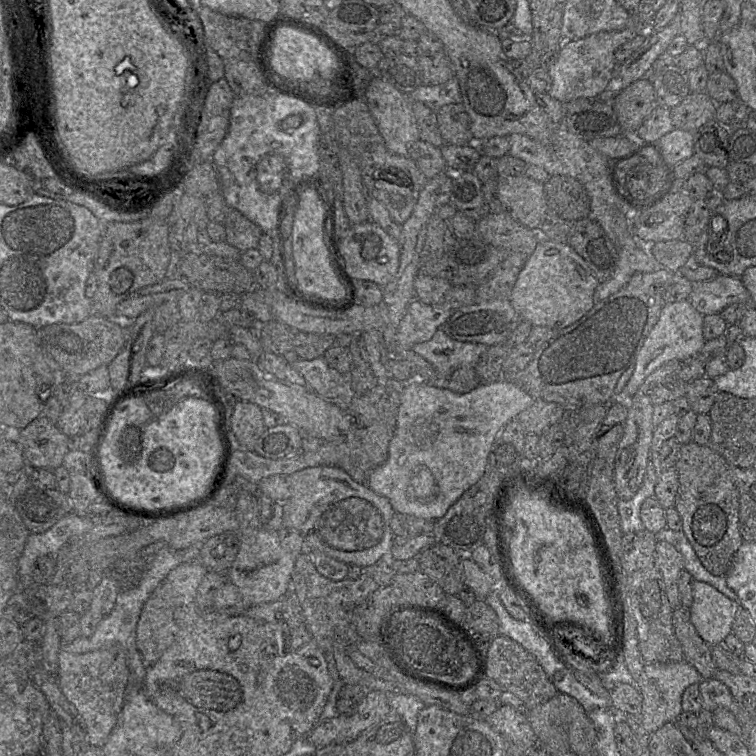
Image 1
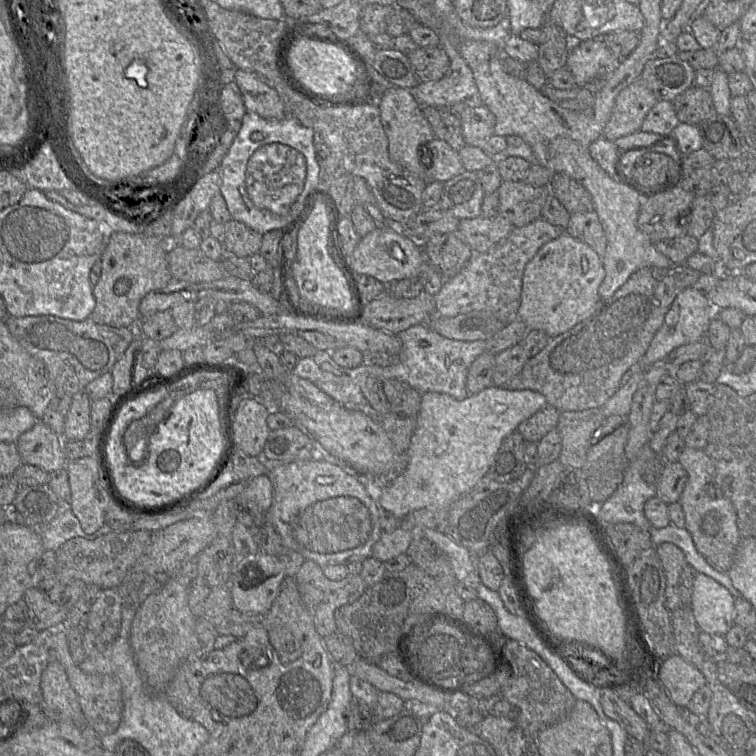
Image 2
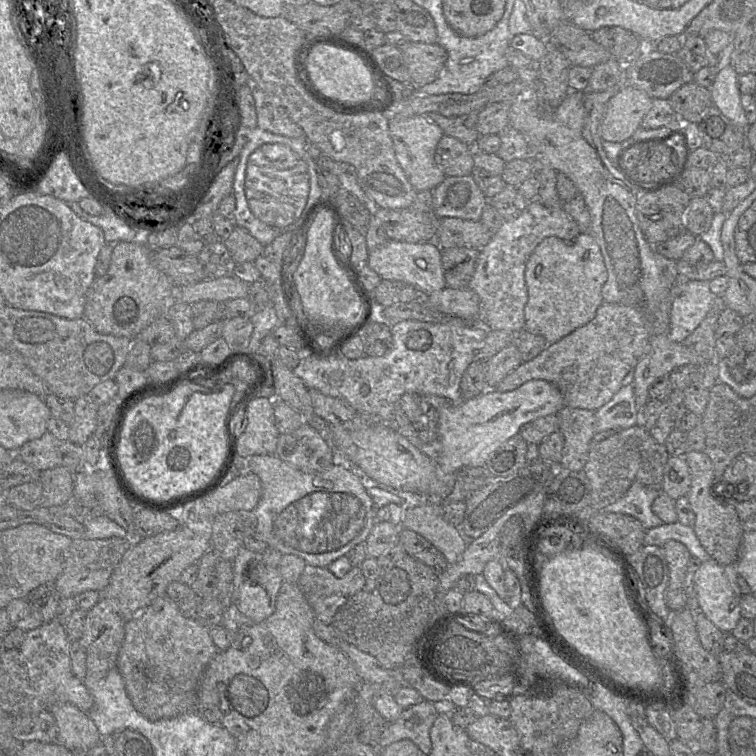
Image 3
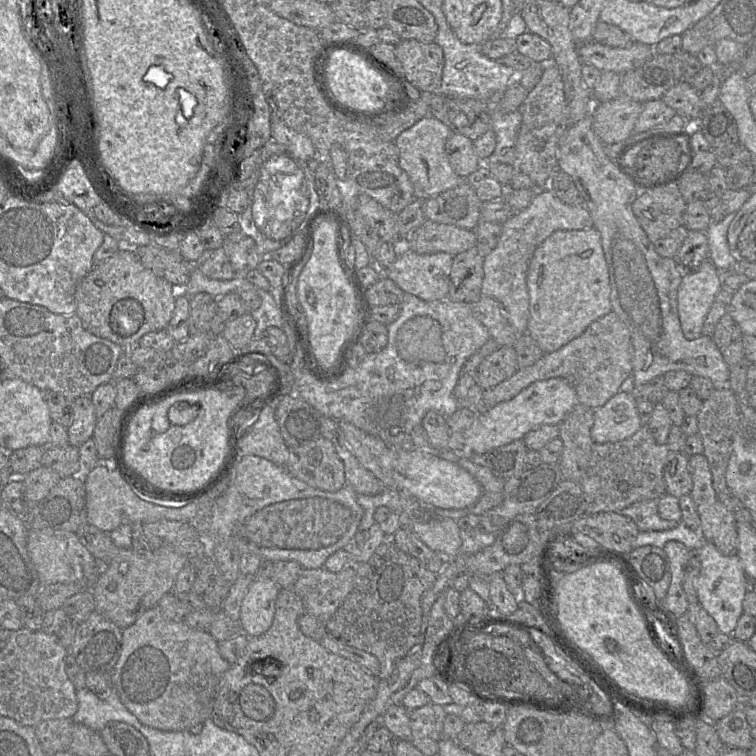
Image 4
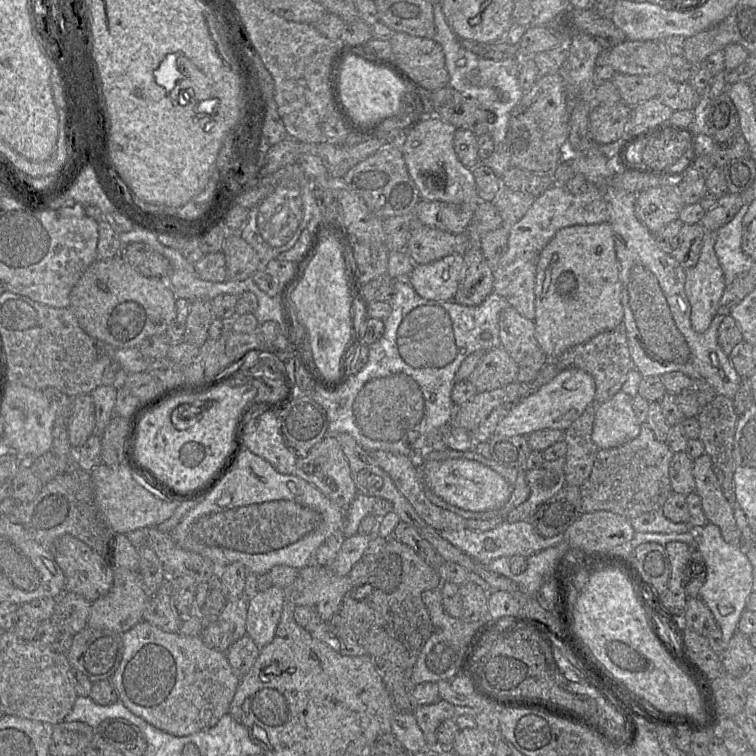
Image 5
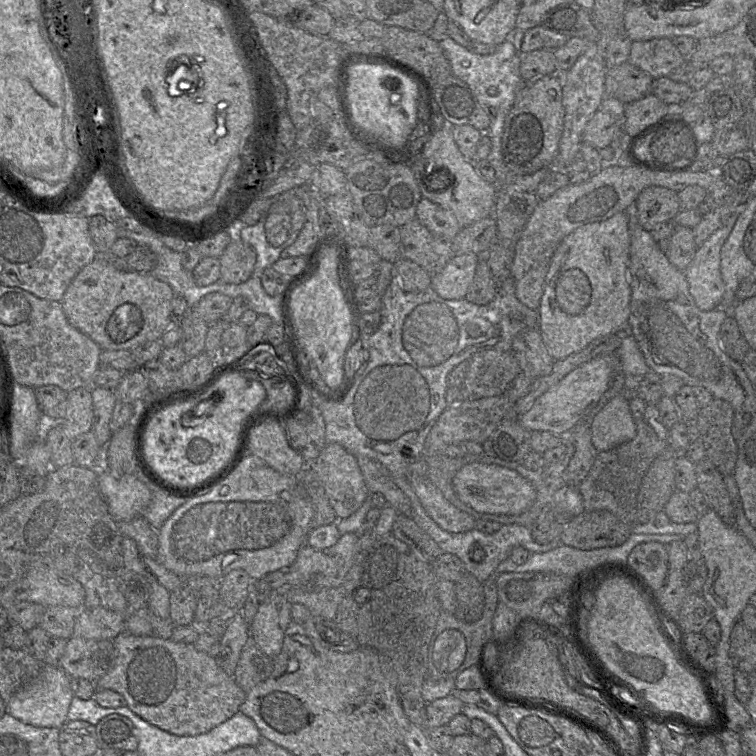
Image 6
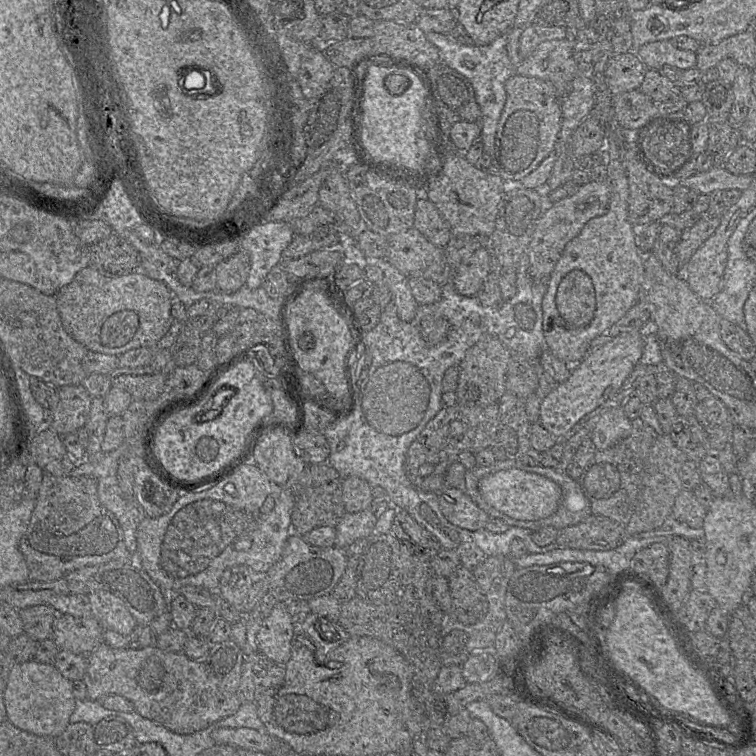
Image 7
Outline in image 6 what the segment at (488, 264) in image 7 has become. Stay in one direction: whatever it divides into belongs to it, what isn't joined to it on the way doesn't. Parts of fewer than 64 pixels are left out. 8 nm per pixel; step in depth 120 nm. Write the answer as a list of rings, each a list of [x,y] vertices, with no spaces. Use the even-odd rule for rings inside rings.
[[[464,253],[454,257],[436,275],[431,275],[431,288],[445,300],[465,299],[473,281],[479,255]]]

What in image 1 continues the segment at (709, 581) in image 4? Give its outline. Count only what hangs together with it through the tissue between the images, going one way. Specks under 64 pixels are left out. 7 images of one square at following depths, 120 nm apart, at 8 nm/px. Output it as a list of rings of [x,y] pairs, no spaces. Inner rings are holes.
[[[695,581],[690,619],[698,635],[710,646],[722,644],[732,632],[737,605],[713,586]]]

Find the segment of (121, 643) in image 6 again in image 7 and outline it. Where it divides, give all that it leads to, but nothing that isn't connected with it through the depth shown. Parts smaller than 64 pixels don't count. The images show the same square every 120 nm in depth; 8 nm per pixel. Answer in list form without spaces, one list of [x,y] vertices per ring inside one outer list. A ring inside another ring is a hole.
[[[101,643],[88,655],[88,667],[83,678],[88,699],[101,701],[108,695],[120,695],[132,702],[134,711],[178,734],[192,734],[234,715],[243,703],[239,692],[221,690],[209,676],[204,661],[188,658],[183,652],[166,652],[155,645],[143,649],[113,648]]]

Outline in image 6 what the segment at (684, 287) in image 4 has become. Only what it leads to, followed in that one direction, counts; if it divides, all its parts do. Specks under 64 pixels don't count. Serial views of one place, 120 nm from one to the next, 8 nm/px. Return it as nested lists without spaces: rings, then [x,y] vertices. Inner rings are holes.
[[[740,204],[727,223],[697,248],[692,262],[684,271],[689,292],[702,311],[711,311],[720,307],[724,295],[720,267],[721,248],[746,206],[747,204]]]

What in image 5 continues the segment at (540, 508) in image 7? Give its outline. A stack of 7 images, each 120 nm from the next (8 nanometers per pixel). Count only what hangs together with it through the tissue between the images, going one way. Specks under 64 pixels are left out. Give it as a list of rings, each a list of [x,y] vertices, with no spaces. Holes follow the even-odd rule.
[[[466,458],[424,460],[421,471],[426,486],[447,503],[466,511],[499,510],[510,499],[513,486],[503,476],[477,461]]]

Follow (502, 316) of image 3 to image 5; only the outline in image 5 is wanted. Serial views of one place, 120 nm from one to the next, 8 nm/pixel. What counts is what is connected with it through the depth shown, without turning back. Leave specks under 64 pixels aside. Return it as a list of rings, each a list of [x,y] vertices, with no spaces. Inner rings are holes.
[[[554,184],[542,195],[535,198],[534,203],[524,216],[515,223],[508,233],[508,248],[506,253],[499,260],[496,268],[493,270],[493,291],[505,298],[509,305],[515,308],[522,316],[527,319],[535,319],[535,279],[538,258],[547,244],[555,234],[566,227],[576,225],[592,225],[608,223],[609,210],[604,199],[603,193],[599,188],[590,186],[590,189],[580,195],[571,194],[565,186]]]

